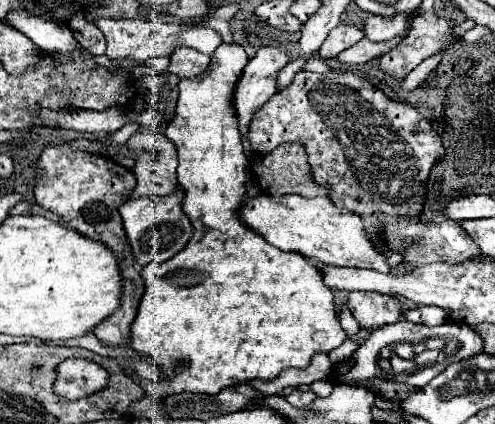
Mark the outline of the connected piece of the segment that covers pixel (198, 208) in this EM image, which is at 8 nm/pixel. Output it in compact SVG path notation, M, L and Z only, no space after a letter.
M221 43L215 53L211 55L211 63L207 67L207 71L199 77L193 79L181 79L179 83L179 101L177 101L177 113L175 117L167 123L165 127L165 135L177 145L177 157L179 157L179 167L177 167L177 179L179 185L185 189L185 201L183 201L183 211L189 215L195 233L189 241L189 245L177 253L177 257L165 261L165 263L149 263L143 269L143 279L145 279L145 295L141 299L137 317L133 321L133 339L131 339L131 349L136 353L134 357L135 370L137 375L142 379L150 381L158 381L161 373L169 377L169 382L165 381L164 396L157 396L163 399L172 394L181 393L181 391L193 391L193 393L205 393L205 395L213 395L219 393L225 387L233 387L233 385L241 385L249 379L265 379L271 381L275 379L283 369L287 367L299 367L305 369L315 353L329 353L335 347L339 347L347 335L339 325L339 315L335 309L335 295L333 289L327 287L323 283L323 273L315 267L315 263L307 257L303 257L297 251L281 251L273 245L269 245L263 241L263 237L257 237L257 233L245 229L245 225L241 225L241 221L237 221L237 213L233 213L233 209L237 209L241 197L245 197L245 181L249 179L249 159L245 157L245 149L241 143L241 131L239 131L239 117L237 111L233 107L235 103L235 87L243 75L243 69L247 65L249 57L245 53L245 49L239 43Z

